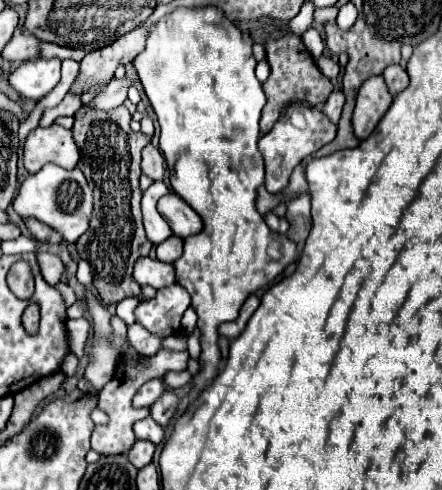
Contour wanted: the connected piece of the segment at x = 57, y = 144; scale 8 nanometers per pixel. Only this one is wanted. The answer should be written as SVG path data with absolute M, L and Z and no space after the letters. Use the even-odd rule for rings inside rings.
M52 124L48 128L34 128L24 146L24 168L30 174L36 174L44 164L52 162L66 170L76 168L80 160L80 152L76 142L72 140L72 132Z

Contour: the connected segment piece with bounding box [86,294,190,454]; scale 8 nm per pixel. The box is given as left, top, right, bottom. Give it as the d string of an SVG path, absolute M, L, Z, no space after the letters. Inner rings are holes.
M88 294L86 296L86 302L88 302L88 312L92 316L92 328L94 328L94 336L90 338L90 342L86 344L88 346L88 360L92 360L92 344L94 340L110 340L110 344L114 346L116 354L118 354L118 364L116 364L116 370L112 374L112 378L106 382L106 386L100 390L98 394L98 408L104 410L108 414L108 424L106 426L96 426L94 434L92 434L92 450L96 450L98 454L126 454L134 442L136 442L136 436L134 436L134 422L136 420L142 420L150 414L148 408L132 408L132 396L136 394L136 390L152 380L152 378L164 378L166 372L170 370L184 370L186 368L186 360L190 358L188 352L176 352L176 350L166 350L162 348L158 354L146 358L146 356L140 356L138 352L134 352L134 348L128 344L126 338L118 336L112 326L110 326L110 320L112 320L112 314L94 298L94 294Z

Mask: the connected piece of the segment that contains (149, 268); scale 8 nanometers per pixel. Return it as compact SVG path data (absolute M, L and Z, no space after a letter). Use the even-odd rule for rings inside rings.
M140 258L134 264L134 280L140 286L152 286L152 288L166 288L170 284L176 282L174 278L174 266L160 262L160 260L152 260L152 258Z

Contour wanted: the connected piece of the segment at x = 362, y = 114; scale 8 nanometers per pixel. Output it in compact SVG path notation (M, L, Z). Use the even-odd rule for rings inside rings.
M372 76L360 86L358 96L356 96L354 116L352 116L354 134L360 140L366 140L372 134L372 130L376 128L380 118L390 108L392 100L394 100L394 96L388 92L382 76Z

